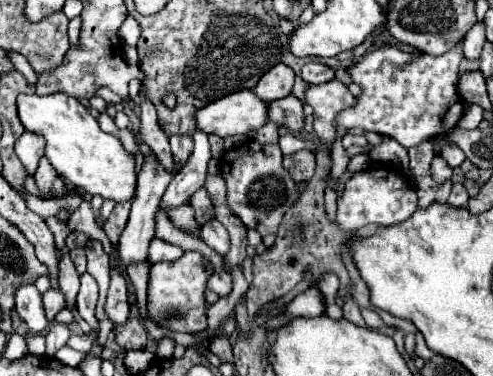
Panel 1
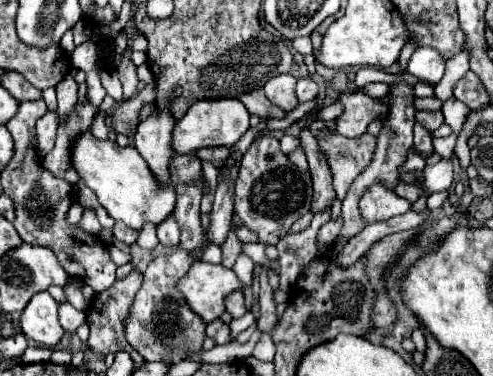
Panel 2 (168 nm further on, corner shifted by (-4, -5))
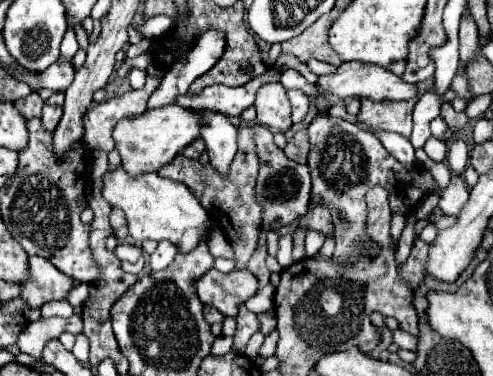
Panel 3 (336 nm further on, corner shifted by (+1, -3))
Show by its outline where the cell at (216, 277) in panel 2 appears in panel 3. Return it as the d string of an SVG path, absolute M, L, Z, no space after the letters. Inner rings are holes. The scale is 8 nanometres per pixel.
M211 268L195 282L197 296L205 306L215 306L225 316L235 316L237 306L257 292L257 278L249 270L219 272Z

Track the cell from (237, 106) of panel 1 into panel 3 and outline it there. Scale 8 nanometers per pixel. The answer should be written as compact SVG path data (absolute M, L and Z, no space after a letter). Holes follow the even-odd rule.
M173 104L165 108L147 110L141 116L121 120L113 130L113 138L121 154L121 166L125 166L129 174L137 176L143 172L157 172L161 166L169 164L177 154L183 152L185 146L201 138L201 132L203 132L201 114Z

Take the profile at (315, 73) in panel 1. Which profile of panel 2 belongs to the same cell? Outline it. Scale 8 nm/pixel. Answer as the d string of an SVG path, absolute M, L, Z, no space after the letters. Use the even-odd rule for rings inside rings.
M300 78L298 84L296 84L296 96L300 100L300 104L308 102L308 100L314 100L318 94L318 86L312 78Z

